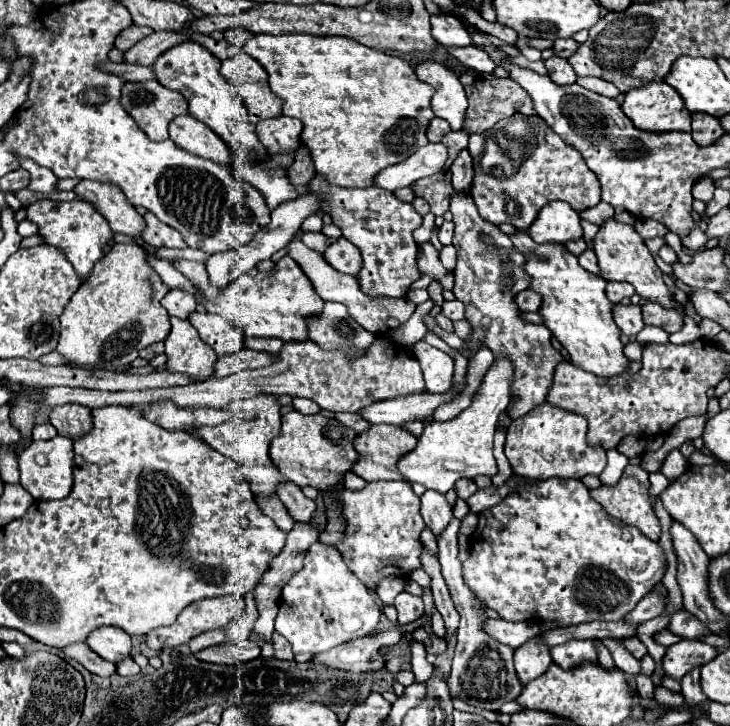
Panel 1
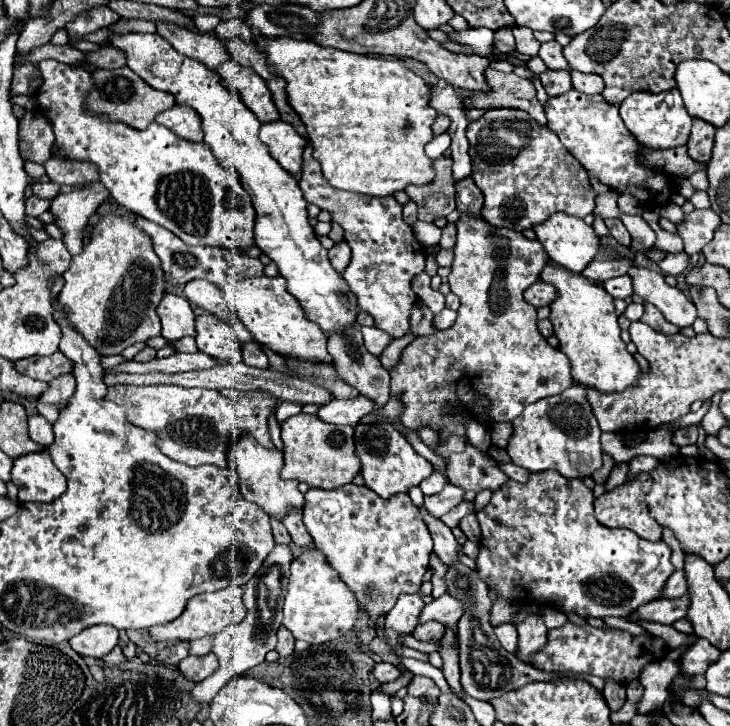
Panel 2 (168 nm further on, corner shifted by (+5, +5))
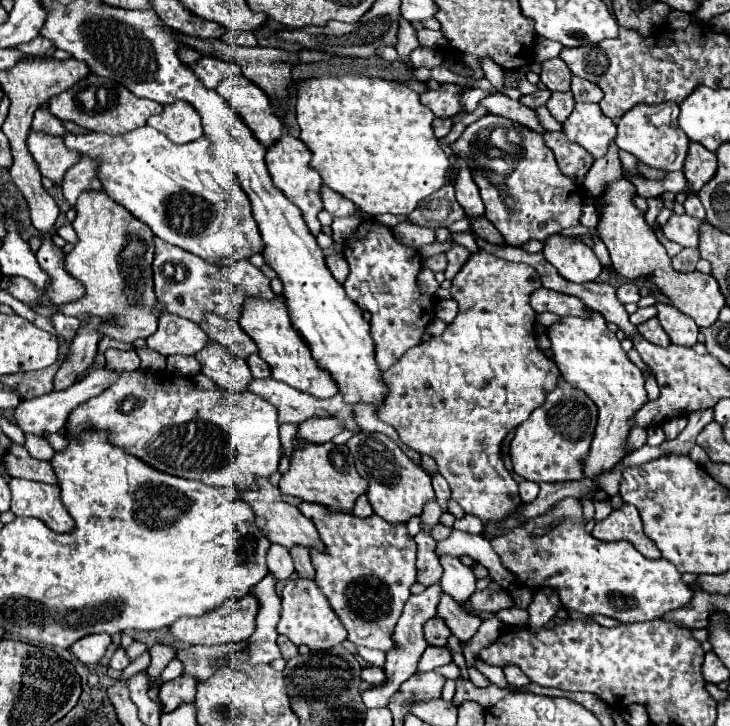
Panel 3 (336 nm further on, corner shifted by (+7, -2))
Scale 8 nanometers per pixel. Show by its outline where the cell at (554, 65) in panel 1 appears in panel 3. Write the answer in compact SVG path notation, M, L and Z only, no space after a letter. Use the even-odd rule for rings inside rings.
M554 91L552 95L550 95L550 99L548 99L548 111L550 111L550 115L556 119L556 121L564 121L564 119L568 119L568 115L570 115L570 111L574 109L574 99L572 99L572 93L570 91L566 91L566 93L560 93L560 91Z

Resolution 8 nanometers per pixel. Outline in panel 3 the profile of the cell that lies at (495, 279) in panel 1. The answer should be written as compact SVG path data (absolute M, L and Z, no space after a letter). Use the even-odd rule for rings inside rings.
M484 249L470 253L450 287L452 299L458 303L456 319L442 335L412 347L382 373L388 395L384 403L380 403L378 417L392 425L410 449L436 459L438 473L452 489L452 499L458 501L466 513L480 517L482 523L500 521L522 503L518 483L500 459L500 443L512 427L524 423L530 413L544 403L546 395L554 391L560 381L560 369L538 349L534 337L536 311L530 307L528 297L538 287L542 287L542 283L534 267L504 261Z

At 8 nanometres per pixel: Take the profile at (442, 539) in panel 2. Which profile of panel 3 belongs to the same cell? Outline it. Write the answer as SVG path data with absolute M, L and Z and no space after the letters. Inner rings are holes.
M440 555L440 563L444 567L444 575L440 579L442 591L452 595L458 603L464 603L476 589L476 577L472 569L462 565L454 555Z

